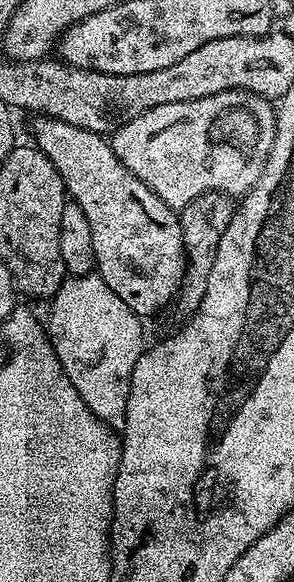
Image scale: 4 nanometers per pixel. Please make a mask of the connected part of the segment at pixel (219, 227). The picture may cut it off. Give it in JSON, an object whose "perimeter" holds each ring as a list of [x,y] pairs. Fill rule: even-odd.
{"perimeter":[[[212,193],[193,197],[193,201],[189,201],[189,205],[178,212],[183,234],[183,252],[187,254],[187,268],[183,271],[177,307],[179,303],[180,309],[187,311],[186,313],[195,312],[205,297],[205,288],[209,286],[209,272],[212,271],[213,260],[217,257],[217,245],[221,245],[221,237],[225,237],[225,229],[229,229],[229,221],[235,216],[236,210],[232,196]]]}

